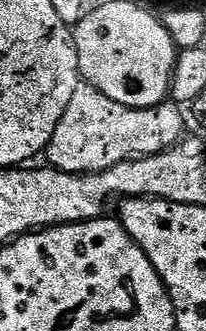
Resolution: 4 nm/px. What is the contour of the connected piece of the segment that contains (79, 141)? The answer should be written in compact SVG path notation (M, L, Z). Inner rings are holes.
M79 84L78 89L72 95L72 103L64 111L56 131L52 135L50 144L44 150L49 164L64 173L77 173L79 175L93 175L103 173L104 170L118 165L121 161L133 161L135 157L151 157L157 153L177 145L183 140L182 113L171 103L157 105L154 109L133 109L124 107L112 99L108 99L93 85Z

